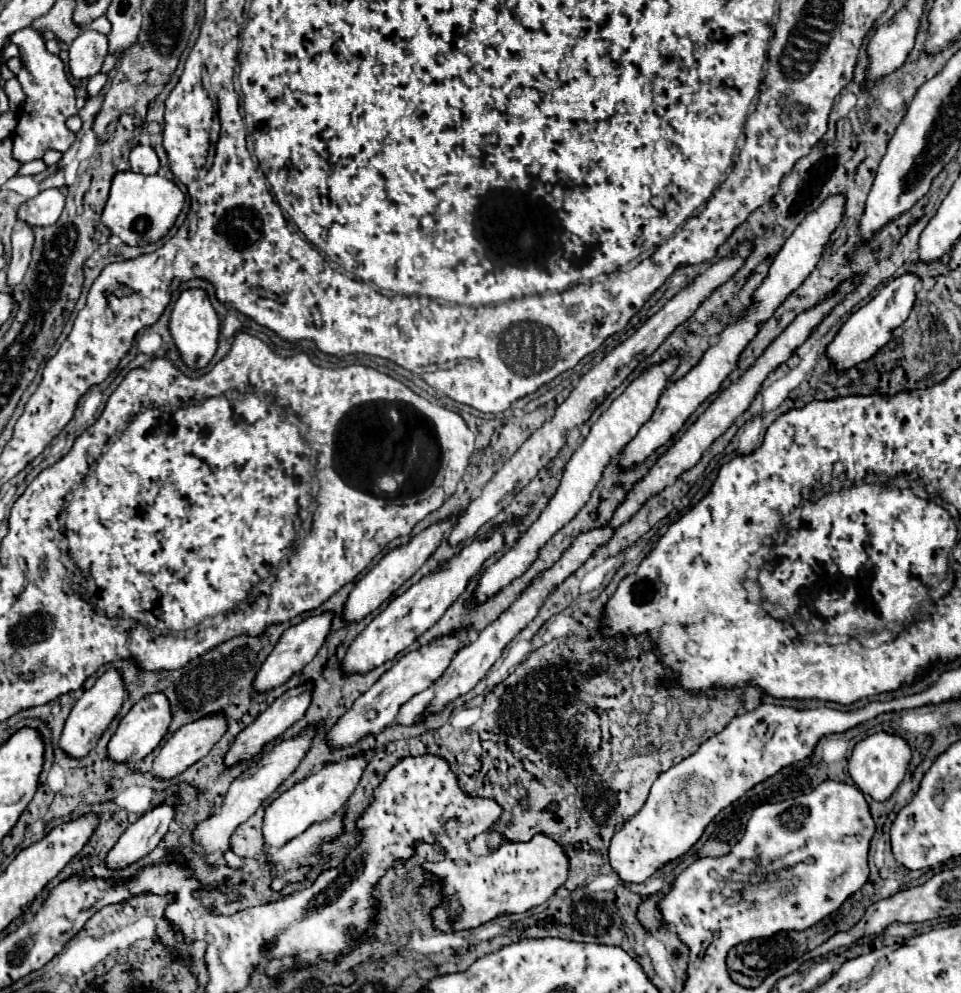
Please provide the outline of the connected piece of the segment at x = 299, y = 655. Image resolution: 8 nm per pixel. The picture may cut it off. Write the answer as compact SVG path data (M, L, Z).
M322 612L310 618L304 618L302 622L290 626L278 640L278 644L274 646L274 650L270 652L270 656L266 658L266 662L262 664L260 672L256 674L254 680L254 690L258 692L268 692L280 684L284 684L292 674L300 672L320 650L320 646L324 644L330 628L332 628L332 620L334 620L334 612Z

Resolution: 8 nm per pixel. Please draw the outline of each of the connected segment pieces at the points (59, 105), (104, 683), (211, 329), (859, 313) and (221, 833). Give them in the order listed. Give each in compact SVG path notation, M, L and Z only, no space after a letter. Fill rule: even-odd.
M22 28L10 36L10 40L20 48L22 70L18 72L18 82L26 94L24 102L24 116L20 116L14 136L14 158L18 162L30 162L42 158L46 150L60 150L66 152L72 142L74 134L66 128L66 118L76 114L76 92L66 76L66 66L60 56L46 50L46 44L40 32L32 28Z
M110 668L106 670L98 680L96 684L86 690L82 694L82 698L74 704L68 720L66 720L66 726L62 730L62 736L60 736L60 746L66 754L74 756L74 758L80 758L80 756L86 756L100 740L102 732L110 726L110 722L114 720L114 716L120 712L122 704L124 704L124 696L126 696L126 688L124 688L124 680L122 680L122 674L116 670L116 668Z
M184 290L180 298L176 300L170 316L170 334L172 340L180 352L180 358L188 368L206 368L212 360L216 346L218 346L218 334L220 334L220 320L214 312L208 294L204 290Z
M912 274L900 276L888 282L866 306L858 308L838 330L834 340L826 348L826 358L834 366L836 372L846 372L860 362L870 360L890 338L894 328L898 328L910 314L914 298L916 298L916 282L918 278Z
M318 724L316 726L308 726L306 730L302 730L300 734L288 738L288 740L282 740L280 744L276 744L270 752L266 752L256 766L250 766L248 770L244 770L232 784L230 784L230 790L226 794L226 800L220 808L220 814L214 814L210 816L208 820L200 822L194 830L194 840L204 848L204 852L208 854L208 862L214 864L216 860L222 858L222 854L230 848L230 836L232 832L236 830L238 824L242 824L244 820L248 820L256 810L258 806L296 770L296 766L300 764L300 760L304 758L304 754L308 752L310 744L312 744L312 738L314 734L318 732Z

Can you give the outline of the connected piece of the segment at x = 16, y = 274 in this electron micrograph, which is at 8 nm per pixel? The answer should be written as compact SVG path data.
M18 222L18 228L12 232L12 260L8 266L8 284L20 284L24 272L30 264L30 252L34 244L34 226L28 222Z

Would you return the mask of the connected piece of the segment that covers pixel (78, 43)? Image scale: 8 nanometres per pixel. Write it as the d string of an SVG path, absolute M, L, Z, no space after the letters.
M82 30L80 36L68 48L70 72L74 78L92 78L100 72L108 54L108 36L96 30Z

